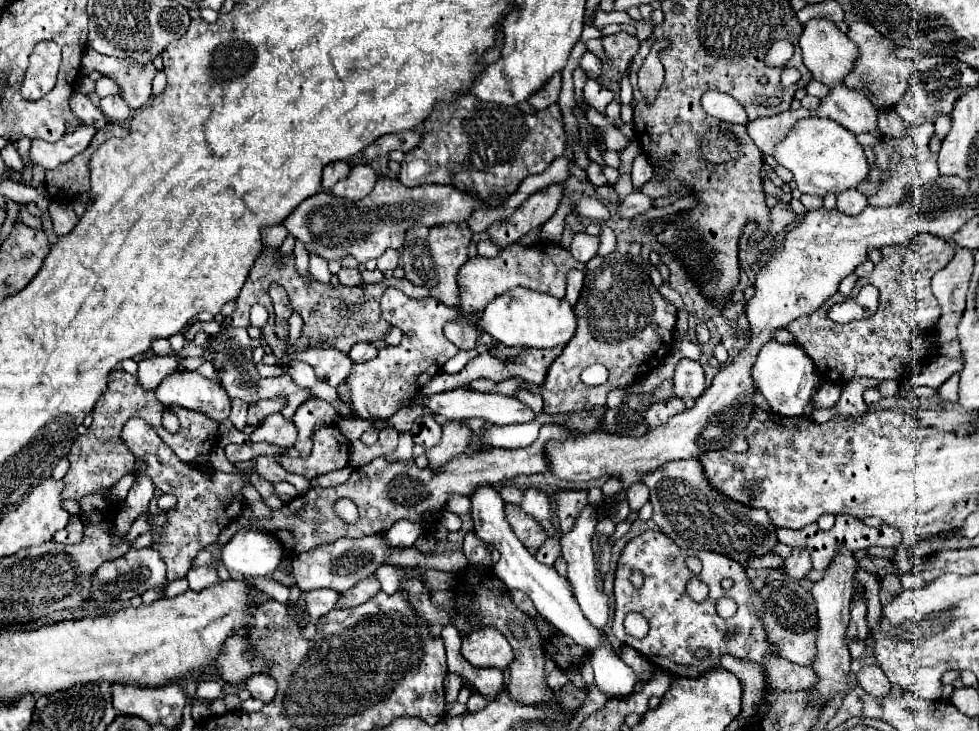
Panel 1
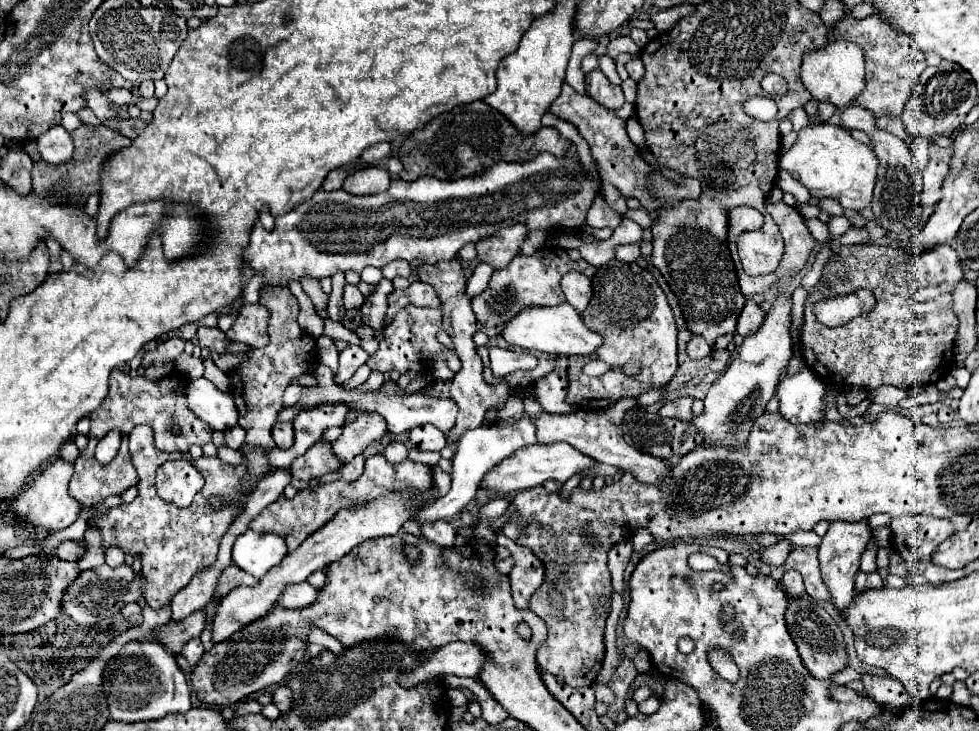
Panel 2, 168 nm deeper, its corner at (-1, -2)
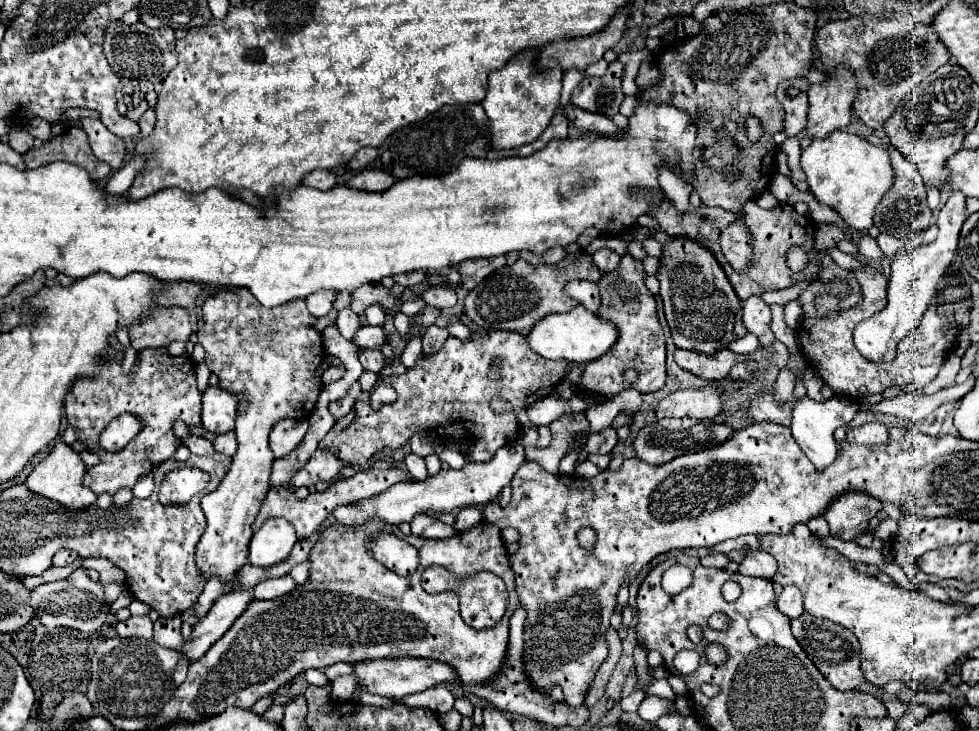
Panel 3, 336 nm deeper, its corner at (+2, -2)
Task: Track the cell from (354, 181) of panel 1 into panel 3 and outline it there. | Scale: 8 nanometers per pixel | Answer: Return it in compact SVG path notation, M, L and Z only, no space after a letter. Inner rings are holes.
M366 168L366 170L358 172L356 176L352 176L352 178L346 182L346 186L356 188L356 190L382 192L382 190L388 190L394 182L396 182L396 178L394 178L390 172L376 170L376 168Z

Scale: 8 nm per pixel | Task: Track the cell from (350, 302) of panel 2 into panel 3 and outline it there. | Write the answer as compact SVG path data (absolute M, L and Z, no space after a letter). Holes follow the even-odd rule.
M344 308L344 310L338 312L336 324L338 324L338 328L340 328L340 334L342 334L344 338L348 338L348 340L350 340L350 338L354 336L354 332L358 330L358 318L356 318L356 314L354 314L350 308Z

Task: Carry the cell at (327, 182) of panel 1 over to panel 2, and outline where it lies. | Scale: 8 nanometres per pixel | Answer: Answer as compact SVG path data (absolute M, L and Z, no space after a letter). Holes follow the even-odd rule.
M337 168L337 170L331 170L329 174L327 174L327 178L323 180L323 190L339 190L341 188L341 184L343 184L343 180L345 180L345 170L341 170L341 168Z

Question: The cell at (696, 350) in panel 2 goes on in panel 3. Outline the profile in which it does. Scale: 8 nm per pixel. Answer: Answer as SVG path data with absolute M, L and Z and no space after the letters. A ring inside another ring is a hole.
M678 348L674 358L676 358L678 366L682 366L684 370L688 370L688 372L700 376L700 378L706 378L706 380L722 380L722 378L726 378L726 374L734 366L734 362L744 360L744 356L734 354L728 348L718 350L714 356Z

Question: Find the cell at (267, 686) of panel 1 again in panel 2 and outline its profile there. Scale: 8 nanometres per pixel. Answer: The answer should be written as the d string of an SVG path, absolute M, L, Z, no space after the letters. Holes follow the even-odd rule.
M279 686L275 692L273 692L273 704L281 710L281 712L289 712L291 710L291 688L289 686Z

